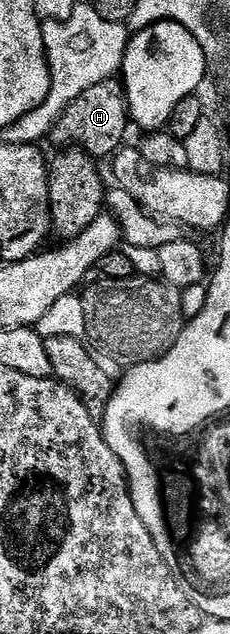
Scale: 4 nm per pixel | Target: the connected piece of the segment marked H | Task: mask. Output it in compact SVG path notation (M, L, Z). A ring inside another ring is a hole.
M116 79L102 81L92 86L81 97L75 98L56 120L51 140L59 146L76 146L93 158L112 157L122 147L125 127L130 127L129 105L125 98L125 89ZM117 82L117 84L116 84Z

